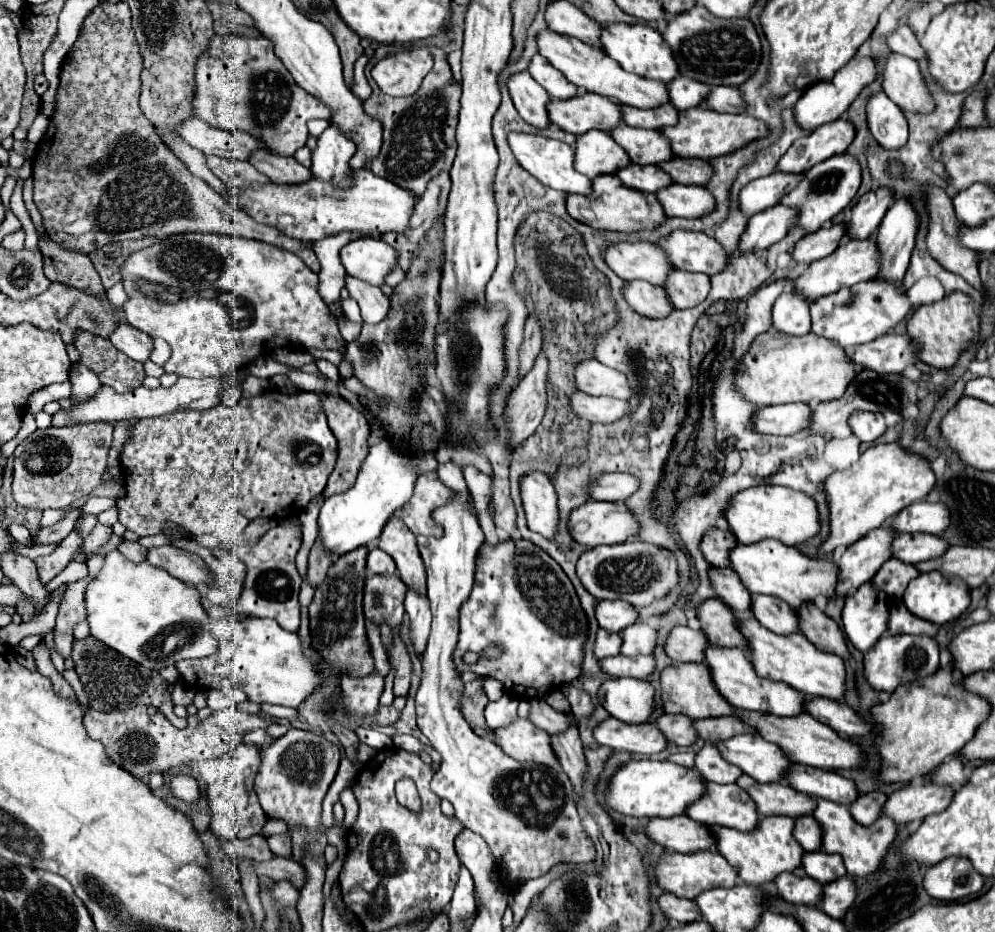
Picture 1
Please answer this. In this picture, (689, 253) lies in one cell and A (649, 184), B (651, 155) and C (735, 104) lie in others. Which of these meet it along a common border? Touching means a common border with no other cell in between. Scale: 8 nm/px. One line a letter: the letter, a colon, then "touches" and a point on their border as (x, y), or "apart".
A: apart
B: apart
C: apart

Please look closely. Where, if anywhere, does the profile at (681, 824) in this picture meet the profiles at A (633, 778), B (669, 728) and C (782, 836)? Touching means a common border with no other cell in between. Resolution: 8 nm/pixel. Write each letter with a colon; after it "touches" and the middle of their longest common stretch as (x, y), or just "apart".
A: touches (666, 817)
B: apart
C: touches (715, 838)

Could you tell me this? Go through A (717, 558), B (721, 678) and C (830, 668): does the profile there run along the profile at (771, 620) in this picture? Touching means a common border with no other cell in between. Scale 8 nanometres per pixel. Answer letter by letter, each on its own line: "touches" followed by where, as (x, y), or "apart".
A: apart
B: apart
C: touches (772, 630)

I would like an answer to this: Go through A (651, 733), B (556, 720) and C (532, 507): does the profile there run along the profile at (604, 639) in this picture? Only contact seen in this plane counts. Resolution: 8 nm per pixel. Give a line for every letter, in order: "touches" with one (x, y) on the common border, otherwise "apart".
A: apart
B: apart
C: apart

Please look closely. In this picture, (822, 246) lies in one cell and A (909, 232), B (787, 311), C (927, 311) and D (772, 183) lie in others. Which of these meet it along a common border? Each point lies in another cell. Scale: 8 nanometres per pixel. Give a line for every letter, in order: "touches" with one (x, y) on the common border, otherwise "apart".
A: apart
B: apart
C: apart
D: apart

